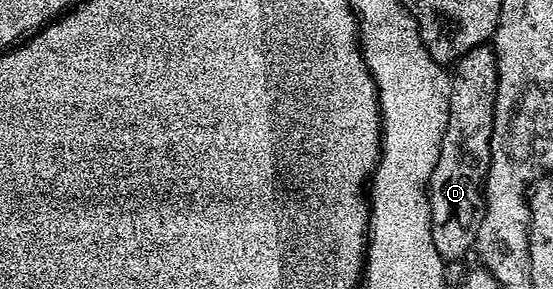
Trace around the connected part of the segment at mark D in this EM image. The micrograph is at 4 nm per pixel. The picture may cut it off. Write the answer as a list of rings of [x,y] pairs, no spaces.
[[[481,46],[470,50],[461,60],[456,61],[450,72],[450,110],[446,130],[438,150],[438,162],[428,180],[428,209],[434,246],[446,262],[460,260],[476,246],[478,226],[484,217],[484,180],[490,166],[490,138],[494,130],[494,106],[498,94],[498,66],[496,53],[491,47]]]

